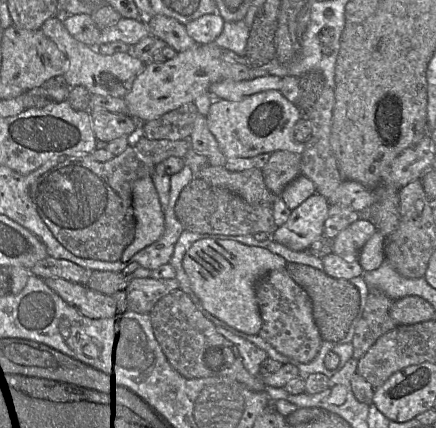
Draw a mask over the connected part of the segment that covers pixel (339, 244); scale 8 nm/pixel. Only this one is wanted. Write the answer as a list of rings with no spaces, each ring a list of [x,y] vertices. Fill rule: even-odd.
[[[358,219],[333,238],[333,254],[358,259],[360,250],[376,231],[377,228],[371,221]]]

